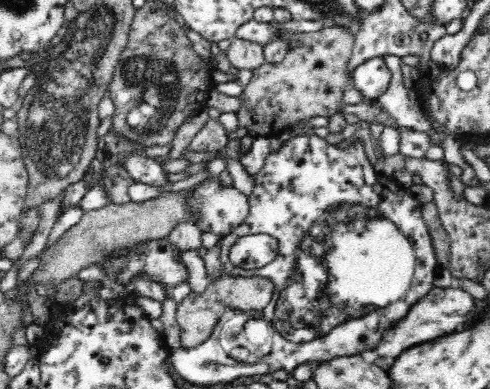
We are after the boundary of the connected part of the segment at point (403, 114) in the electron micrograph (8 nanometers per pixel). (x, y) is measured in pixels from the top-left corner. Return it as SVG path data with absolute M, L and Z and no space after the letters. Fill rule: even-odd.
M392 55L382 58L386 60L393 77L390 87L378 98L379 104L383 110L396 119L398 126L425 132L430 137L434 137L435 125L432 124L429 115L424 114L425 110L418 101L416 91L406 87L402 79L400 58Z

